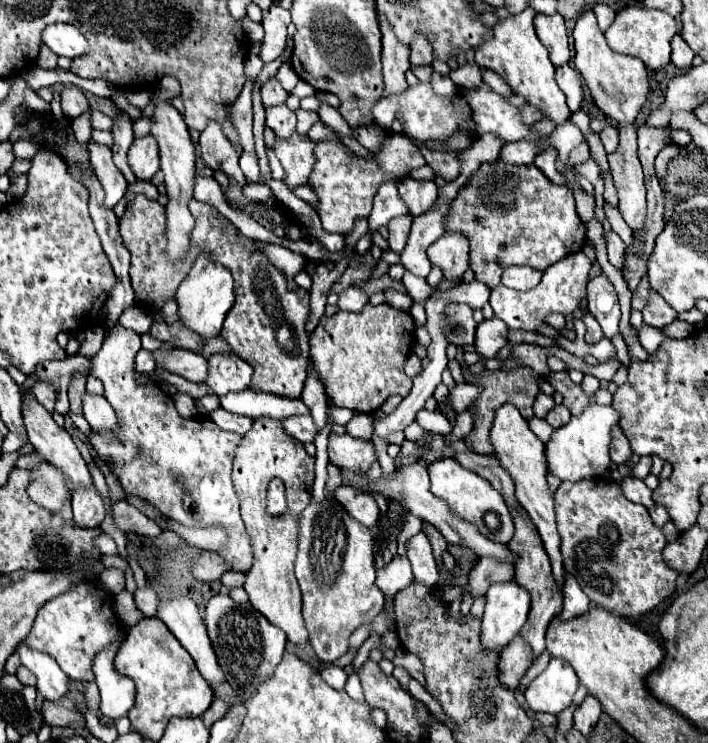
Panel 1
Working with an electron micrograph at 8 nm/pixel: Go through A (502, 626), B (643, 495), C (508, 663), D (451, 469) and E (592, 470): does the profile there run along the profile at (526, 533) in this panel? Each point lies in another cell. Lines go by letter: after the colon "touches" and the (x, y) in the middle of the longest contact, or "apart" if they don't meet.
A: touches (530, 601)
B: apart
C: touches (527, 643)
D: touches (513, 524)
E: apart

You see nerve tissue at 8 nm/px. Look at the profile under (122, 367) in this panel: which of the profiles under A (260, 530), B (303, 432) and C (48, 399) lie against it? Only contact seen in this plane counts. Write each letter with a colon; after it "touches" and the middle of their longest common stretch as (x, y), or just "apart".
A: touches (246, 531)
B: apart
C: apart

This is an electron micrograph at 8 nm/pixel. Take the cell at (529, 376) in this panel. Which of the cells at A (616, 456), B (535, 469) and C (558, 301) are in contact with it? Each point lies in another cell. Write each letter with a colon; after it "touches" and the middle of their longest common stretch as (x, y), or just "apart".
A: apart
B: touches (494, 418)
C: apart

